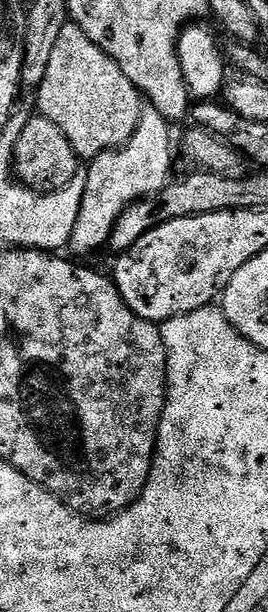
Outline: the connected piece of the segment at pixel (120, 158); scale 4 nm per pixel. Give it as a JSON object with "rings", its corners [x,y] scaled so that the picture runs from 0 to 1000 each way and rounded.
{"rings":[[[552,175],[526,183],[522,198],[493,224],[444,243],[340,258],[343,270],[321,281],[321,312],[306,319],[306,335],[291,338],[287,356],[261,392],[261,407],[284,413],[343,413],[388,407],[403,386],[455,345],[507,333],[537,322],[571,322],[593,309],[631,301],[642,230],[627,225],[631,203],[578,178]]]}

